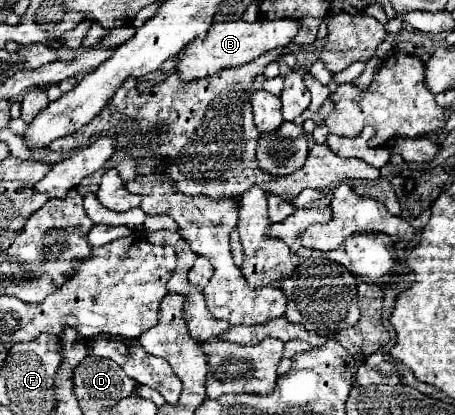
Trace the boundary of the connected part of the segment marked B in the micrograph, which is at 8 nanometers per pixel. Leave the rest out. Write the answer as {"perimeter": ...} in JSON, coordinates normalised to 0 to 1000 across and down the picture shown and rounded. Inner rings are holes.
{"perimeter":[[[567,46],[558,55],[545,55],[545,51],[470,55],[448,94],[435,94],[435,99],[418,104],[418,113],[409,113],[404,133],[391,137],[382,166],[404,200],[435,195],[457,181],[470,181],[488,166],[527,161],[536,152],[549,152],[593,118],[624,113],[646,94],[651,80],[655,80],[655,55],[646,55],[642,46],[607,46],[607,51],[571,51]]]}

